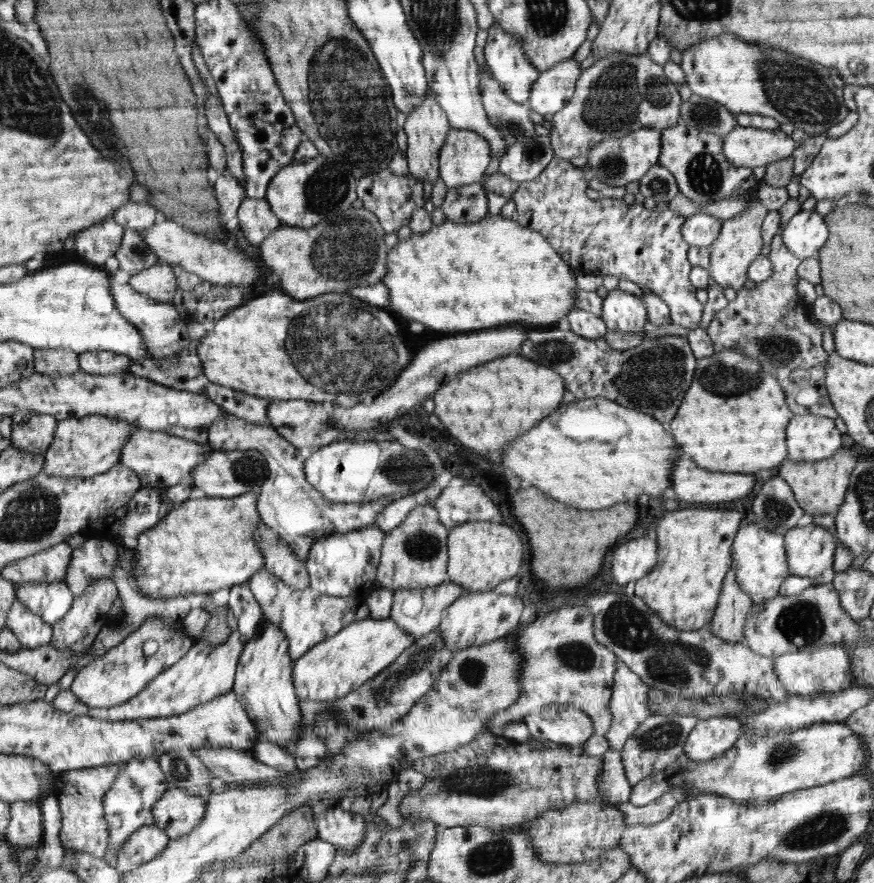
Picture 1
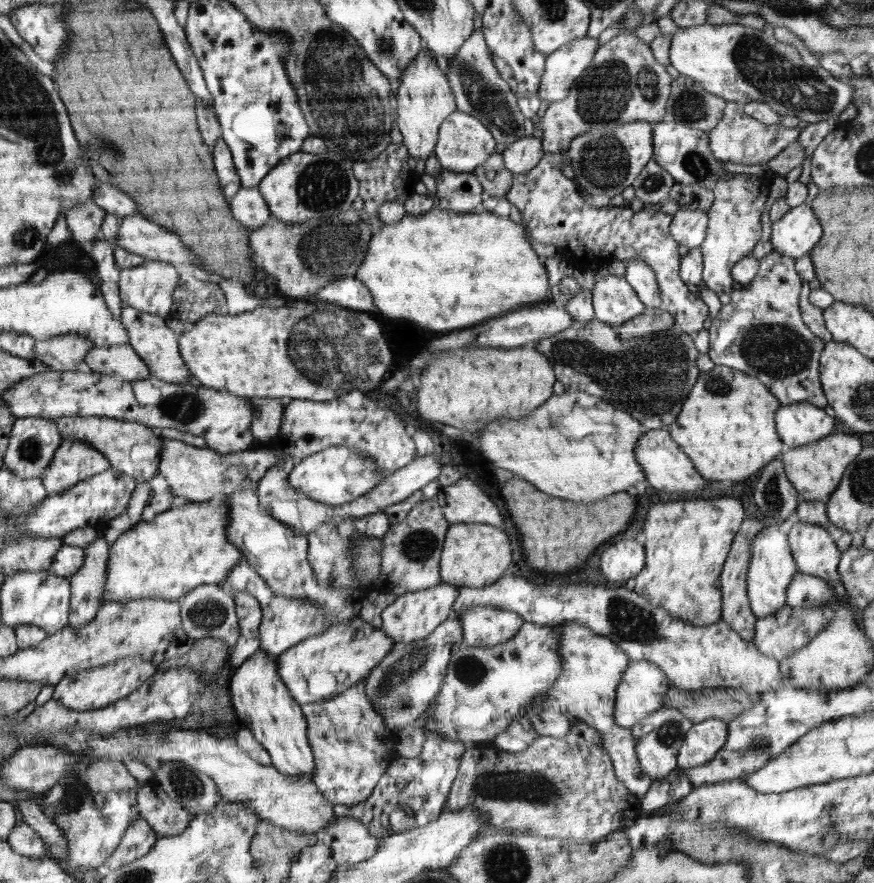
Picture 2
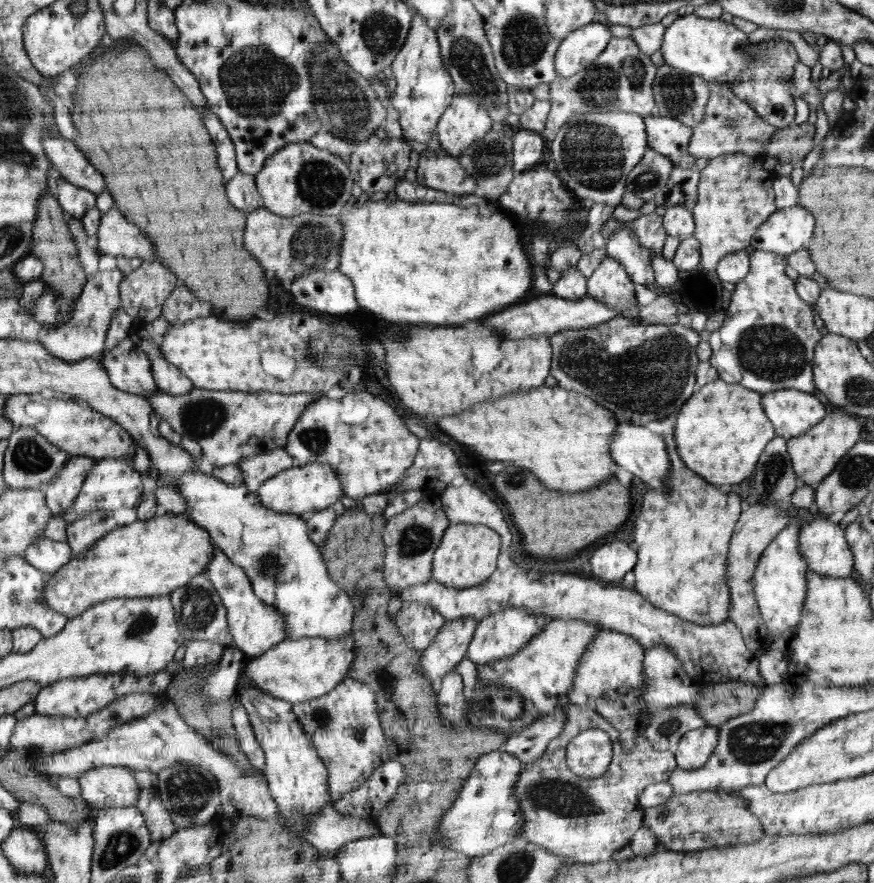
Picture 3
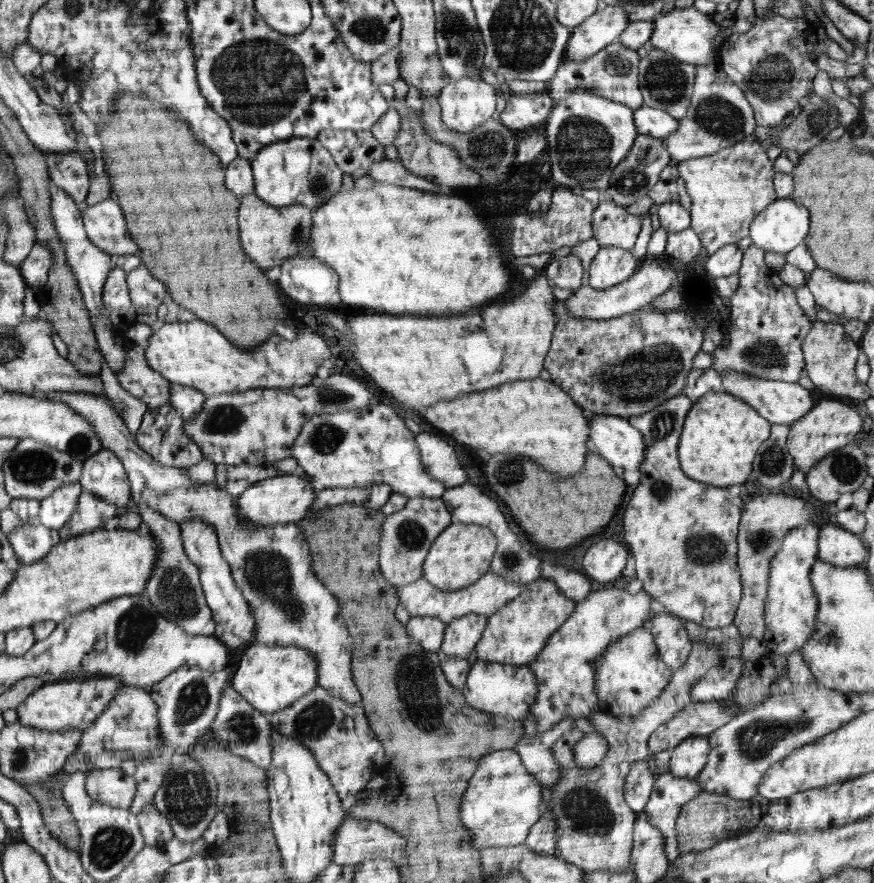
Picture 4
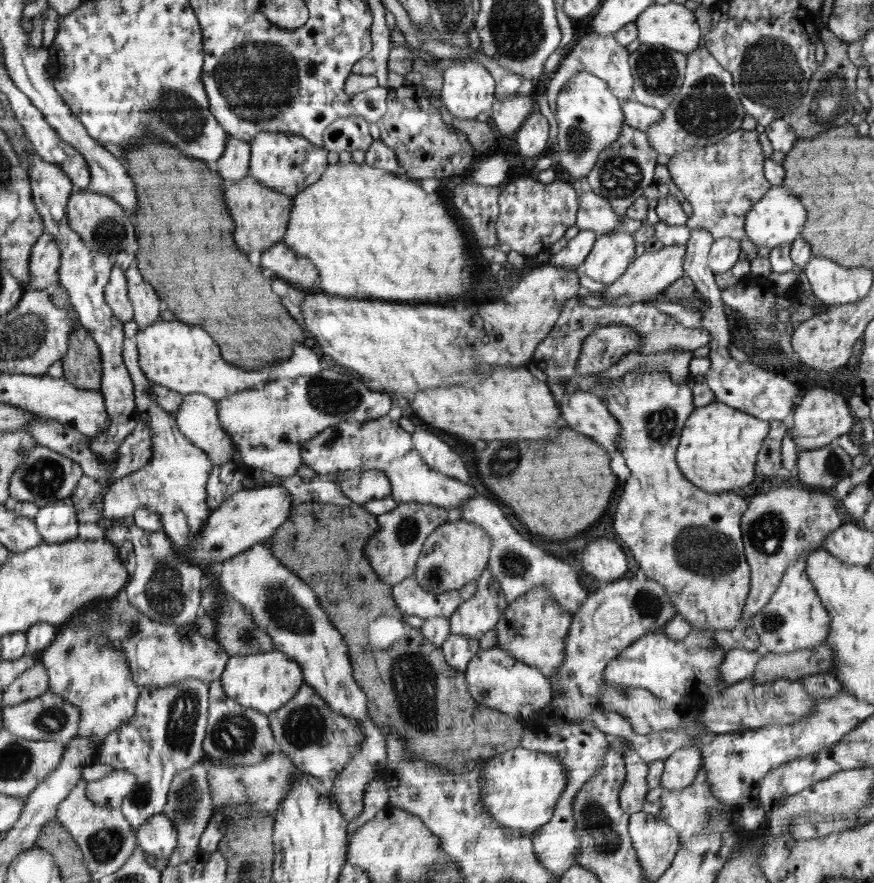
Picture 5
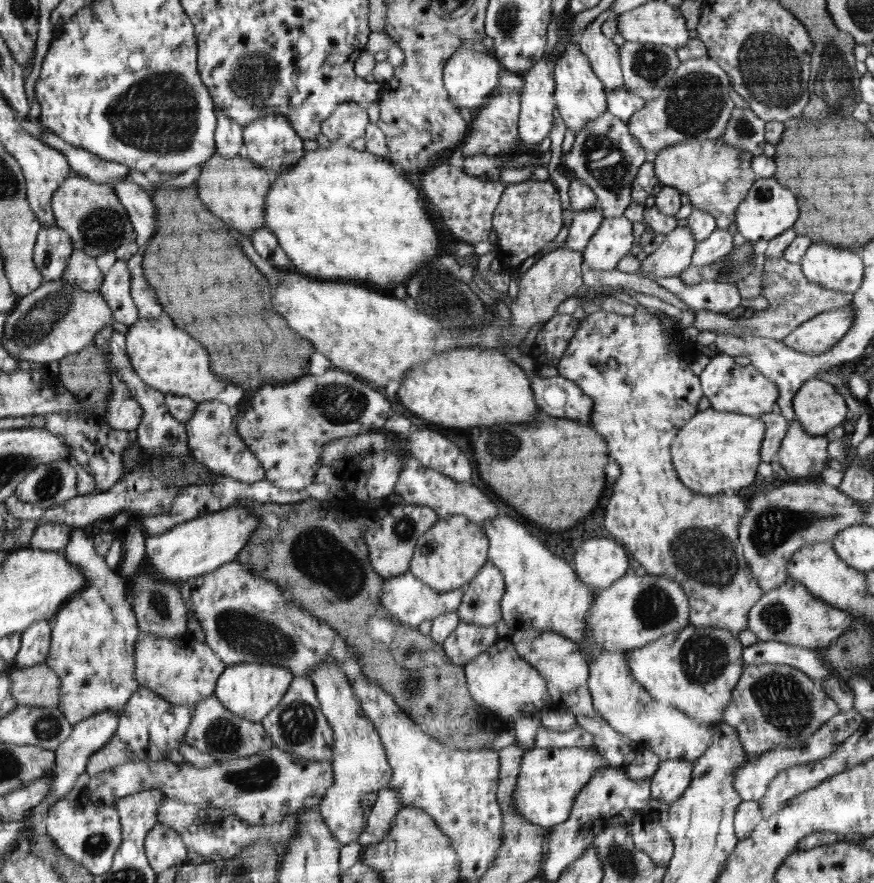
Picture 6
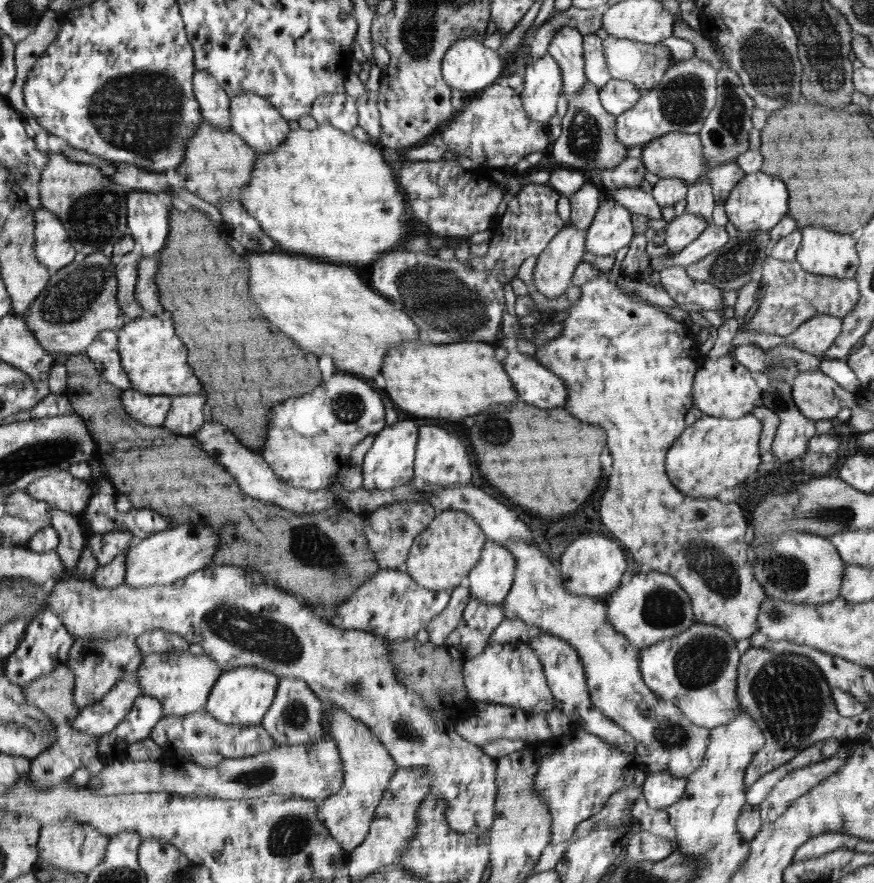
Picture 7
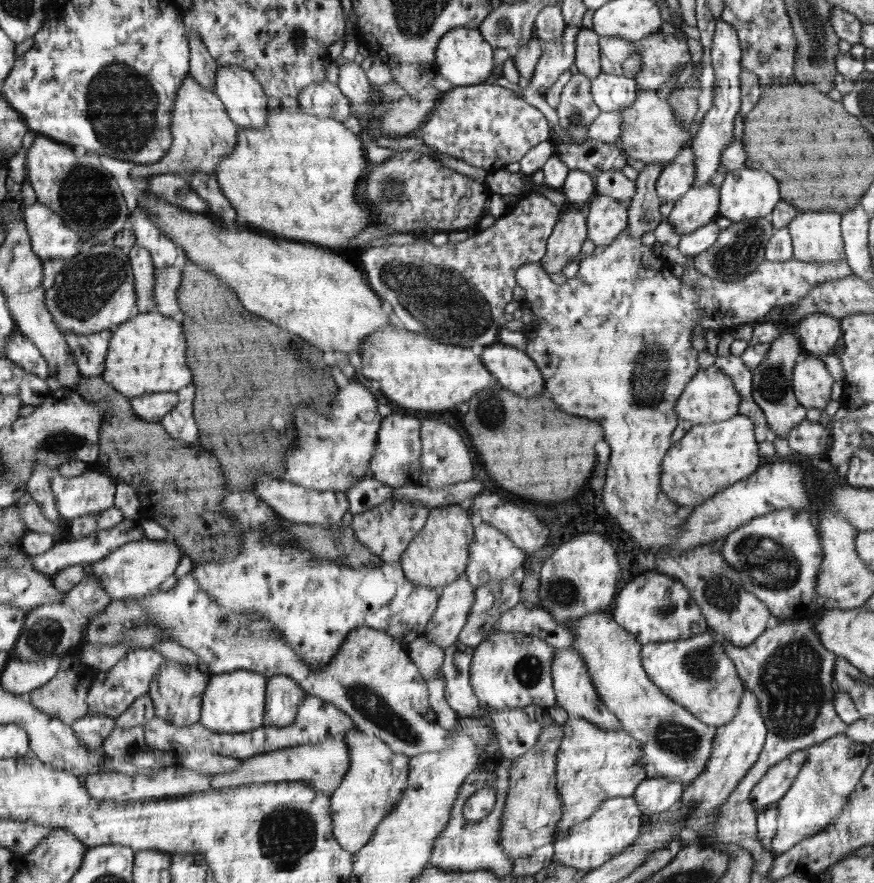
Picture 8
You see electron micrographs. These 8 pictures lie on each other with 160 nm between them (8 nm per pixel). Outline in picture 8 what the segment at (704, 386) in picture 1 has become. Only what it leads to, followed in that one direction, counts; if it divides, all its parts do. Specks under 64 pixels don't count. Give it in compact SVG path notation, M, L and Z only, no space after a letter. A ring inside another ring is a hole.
M739 414L726 421L694 425L684 434L684 438L680 442L670 446L670 449L666 452L661 464L660 487L662 493L676 504L695 508L724 488L752 476L752 473L755 473L764 461L759 454L759 443L756 441L754 423L750 418Z

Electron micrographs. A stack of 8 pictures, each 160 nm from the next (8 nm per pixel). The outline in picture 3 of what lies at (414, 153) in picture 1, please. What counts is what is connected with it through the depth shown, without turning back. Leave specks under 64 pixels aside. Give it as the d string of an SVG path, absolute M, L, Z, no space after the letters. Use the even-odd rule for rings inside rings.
M412 13L411 30L402 50L391 64L393 89L391 106L400 112L404 139L427 143L437 130L438 119L450 106L455 84L444 67L437 31L424 15Z

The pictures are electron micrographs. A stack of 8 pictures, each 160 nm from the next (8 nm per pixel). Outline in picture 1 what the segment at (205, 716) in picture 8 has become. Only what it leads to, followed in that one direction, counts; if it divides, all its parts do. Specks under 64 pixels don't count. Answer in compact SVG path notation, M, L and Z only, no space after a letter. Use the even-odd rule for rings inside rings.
M390 618L360 619L338 634L324 639L316 647L295 662L295 685L302 701L328 702L351 695L358 687L364 686L372 678L377 678L380 671L391 666L400 654L407 652L416 640L406 629L400 628Z

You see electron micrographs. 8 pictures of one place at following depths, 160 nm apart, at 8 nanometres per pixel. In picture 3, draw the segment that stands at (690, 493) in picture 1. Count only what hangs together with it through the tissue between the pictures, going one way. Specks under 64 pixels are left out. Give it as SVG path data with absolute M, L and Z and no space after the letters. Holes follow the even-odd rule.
M620 423L616 428L616 434L612 436L612 459L618 468L628 470L630 474L634 474L634 477L642 479L650 486L657 486L670 478L668 472L671 464L664 437L654 434L646 427Z

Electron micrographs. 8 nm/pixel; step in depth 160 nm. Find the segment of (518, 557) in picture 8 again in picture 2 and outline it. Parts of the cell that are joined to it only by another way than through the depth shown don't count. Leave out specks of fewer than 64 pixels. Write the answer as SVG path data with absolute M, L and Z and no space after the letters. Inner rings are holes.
M456 616L440 623L426 638L396 644L379 666L364 680L368 700L383 716L388 732L399 732L415 721L434 702L449 671L453 654L464 645L461 620Z

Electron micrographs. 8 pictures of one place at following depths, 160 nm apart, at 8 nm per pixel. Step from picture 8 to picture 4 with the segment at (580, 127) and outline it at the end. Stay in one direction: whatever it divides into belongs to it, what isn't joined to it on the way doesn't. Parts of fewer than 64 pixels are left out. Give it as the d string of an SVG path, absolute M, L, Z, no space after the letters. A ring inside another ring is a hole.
M638 133L628 154L611 170L607 197L611 198L618 206L630 206L638 198L642 198L650 192L651 188L658 182L662 170L670 164L671 159L662 139Z

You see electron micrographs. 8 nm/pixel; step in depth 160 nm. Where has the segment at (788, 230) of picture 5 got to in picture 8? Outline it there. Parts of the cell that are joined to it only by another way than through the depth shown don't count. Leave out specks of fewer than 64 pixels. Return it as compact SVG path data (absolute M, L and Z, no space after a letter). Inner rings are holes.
M742 167L735 171L727 171L719 189L719 216L737 223L742 220L770 218L776 204L782 200L778 182L765 170Z

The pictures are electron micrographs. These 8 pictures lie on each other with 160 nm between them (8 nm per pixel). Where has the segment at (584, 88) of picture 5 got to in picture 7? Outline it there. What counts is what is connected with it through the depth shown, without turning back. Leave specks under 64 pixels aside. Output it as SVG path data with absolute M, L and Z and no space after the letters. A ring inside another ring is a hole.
M574 26L560 27L553 34L547 54L558 63L562 72L562 92L569 101L577 95L582 85L588 84L584 73L583 34Z

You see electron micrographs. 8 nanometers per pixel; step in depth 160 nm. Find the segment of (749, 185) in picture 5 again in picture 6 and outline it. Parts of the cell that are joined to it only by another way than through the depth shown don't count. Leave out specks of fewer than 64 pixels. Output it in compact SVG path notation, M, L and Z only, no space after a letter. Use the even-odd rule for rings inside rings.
M721 137L718 139L688 139L682 143L673 144L660 150L654 159L654 170L660 185L674 187L681 193L688 194L693 204L693 209L708 212L717 224L718 229L728 229L730 223L736 221L736 208L746 198L751 186L758 178L752 170L751 160L754 154L735 146L728 146Z

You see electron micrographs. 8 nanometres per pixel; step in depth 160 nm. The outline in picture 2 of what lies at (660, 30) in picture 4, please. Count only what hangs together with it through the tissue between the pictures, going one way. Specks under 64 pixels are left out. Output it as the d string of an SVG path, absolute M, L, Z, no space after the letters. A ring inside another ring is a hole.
M700 23L678 27L671 38L669 59L680 74L692 78L704 91L726 102L741 105L748 101L763 102L782 116L797 116L798 120L810 124L839 116L852 101L854 92L851 84L836 80L820 66L808 68L798 50L792 45L779 42L771 30L745 27L739 23Z

